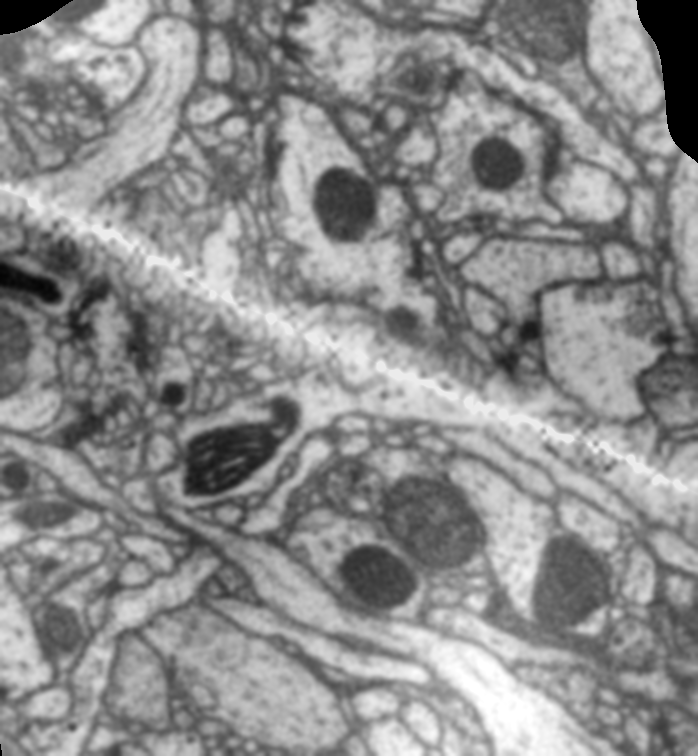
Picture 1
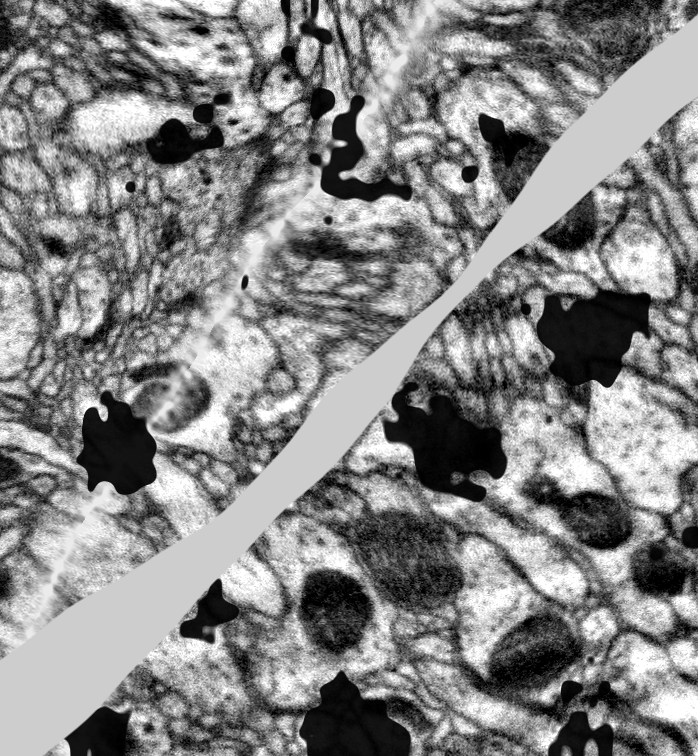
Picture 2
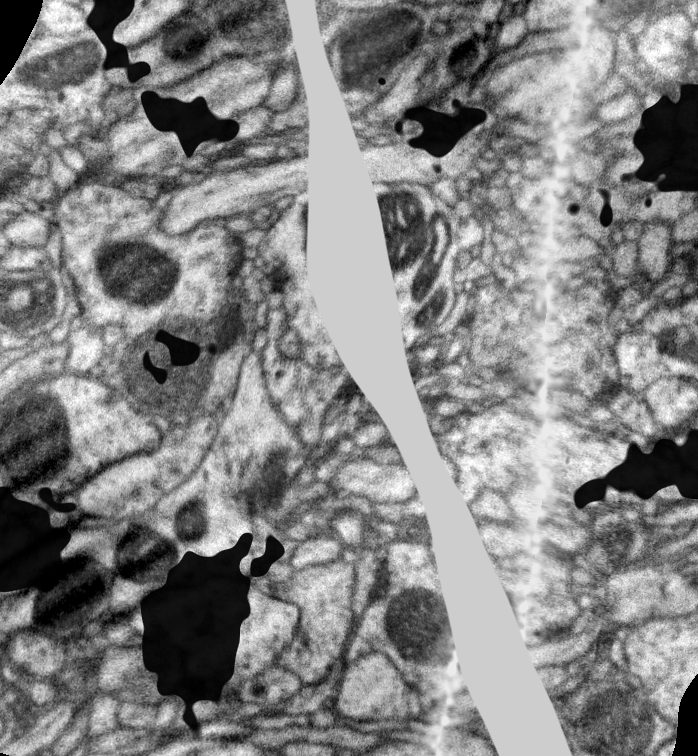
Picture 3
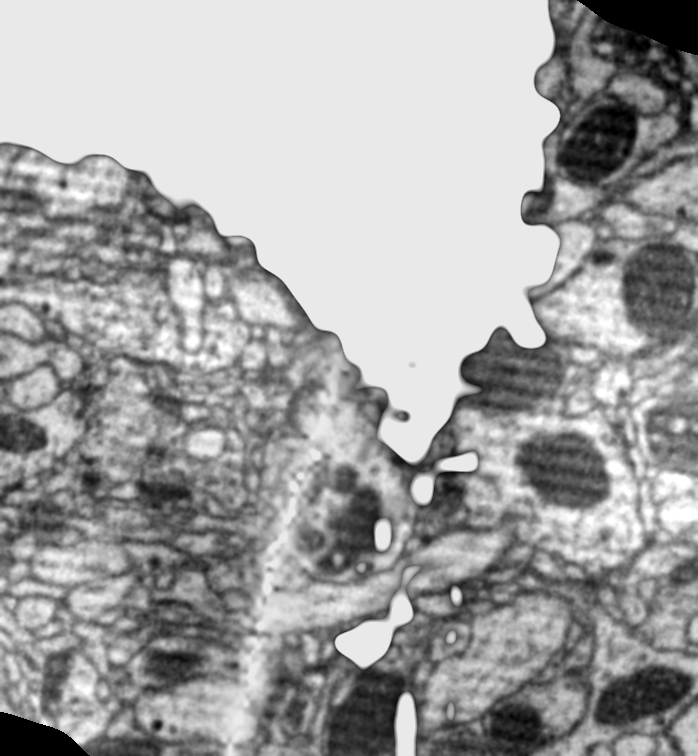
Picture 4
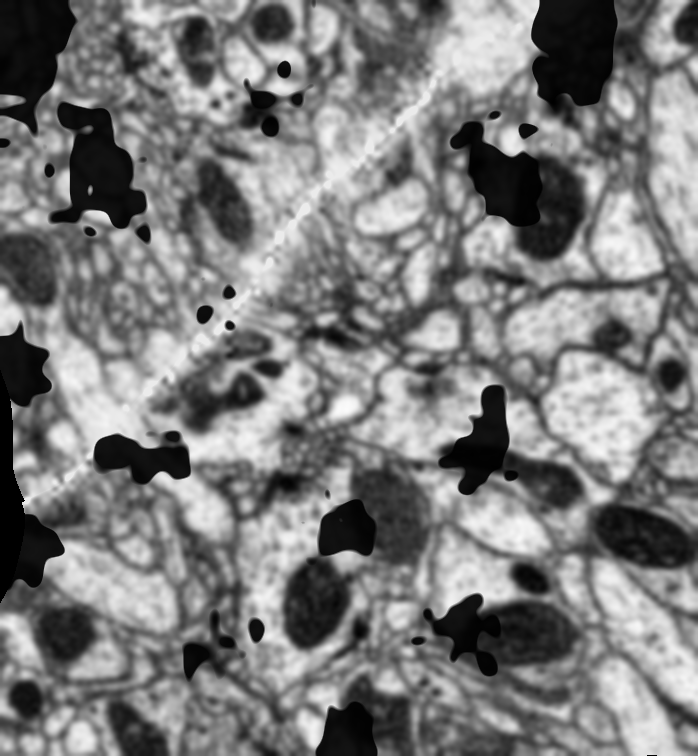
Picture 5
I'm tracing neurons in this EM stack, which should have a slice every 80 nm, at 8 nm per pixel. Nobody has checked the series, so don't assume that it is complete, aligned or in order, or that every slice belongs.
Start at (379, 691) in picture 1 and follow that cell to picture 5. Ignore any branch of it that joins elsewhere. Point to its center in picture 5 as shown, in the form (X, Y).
(313, 730)

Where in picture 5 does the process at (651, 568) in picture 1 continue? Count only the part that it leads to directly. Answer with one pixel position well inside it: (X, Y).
(570, 573)

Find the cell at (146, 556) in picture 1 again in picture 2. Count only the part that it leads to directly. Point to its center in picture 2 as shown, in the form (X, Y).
(11, 434)

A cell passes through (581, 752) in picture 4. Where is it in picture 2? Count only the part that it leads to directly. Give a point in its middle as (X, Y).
(134, 741)

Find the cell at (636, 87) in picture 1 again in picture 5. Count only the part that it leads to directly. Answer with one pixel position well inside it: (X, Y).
(692, 163)

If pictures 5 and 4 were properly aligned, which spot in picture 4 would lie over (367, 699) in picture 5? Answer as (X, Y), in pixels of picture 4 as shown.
(686, 445)

